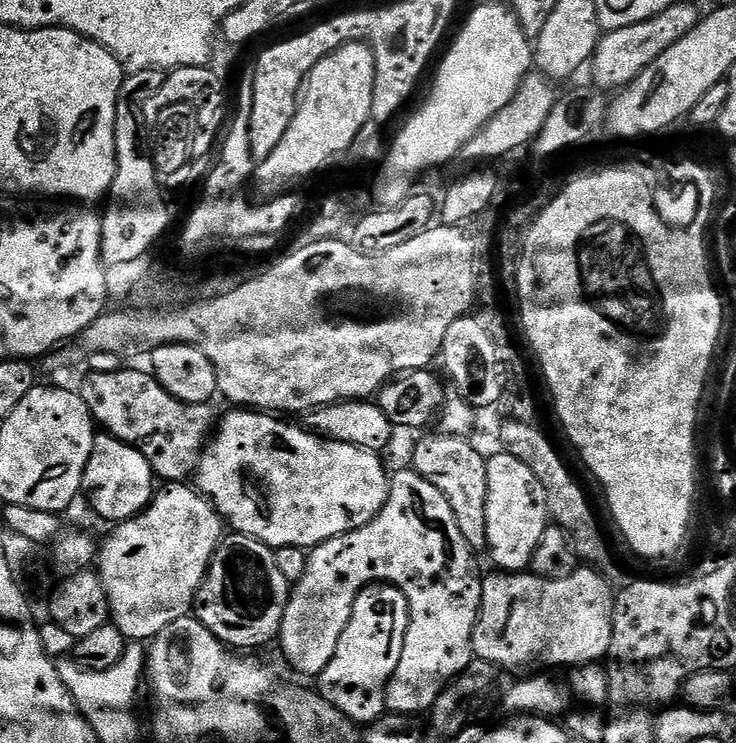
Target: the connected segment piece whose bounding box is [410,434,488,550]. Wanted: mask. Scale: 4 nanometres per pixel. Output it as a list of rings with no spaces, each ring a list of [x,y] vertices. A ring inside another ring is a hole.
[[[424,436],[416,444],[412,452],[411,471],[418,473],[430,486],[435,486],[450,502],[450,510],[454,510],[454,522],[458,522],[458,530],[462,530],[462,538],[466,538],[468,547],[473,550],[487,549],[486,542],[486,466],[485,453],[480,453],[471,443],[471,439],[462,436]]]

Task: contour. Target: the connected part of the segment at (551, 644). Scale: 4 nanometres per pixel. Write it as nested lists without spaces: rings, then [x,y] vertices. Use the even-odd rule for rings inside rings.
[[[587,566],[577,567],[574,574],[570,574],[570,578],[558,578],[551,580],[550,578],[542,578],[541,576],[533,576],[531,574],[495,574],[496,576],[484,576],[480,585],[480,609],[478,610],[478,618],[476,625],[472,631],[472,654],[477,660],[484,660],[488,664],[492,664],[498,670],[504,668],[508,672],[520,672],[523,668],[532,668],[528,670],[536,670],[541,664],[541,669],[556,670],[552,668],[564,668],[569,666],[579,666],[586,664],[594,664],[603,661],[610,650],[610,638],[612,637],[612,605],[614,603],[614,588],[609,584],[600,573]]]

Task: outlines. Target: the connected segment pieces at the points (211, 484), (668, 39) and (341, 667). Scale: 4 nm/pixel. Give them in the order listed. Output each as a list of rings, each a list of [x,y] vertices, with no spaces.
[[[228,410],[224,417],[219,417],[210,439],[204,445],[204,451],[200,454],[200,465],[194,473],[194,484],[204,499],[212,503],[212,507],[220,513],[220,519],[233,533],[241,536],[249,536],[258,542],[267,544],[275,550],[282,546],[298,546],[305,550],[317,548],[322,542],[326,542],[335,536],[341,536],[343,532],[353,532],[362,526],[366,526],[379,514],[388,497],[390,487],[390,472],[384,469],[381,457],[374,452],[368,452],[358,446],[343,444],[337,440],[330,440],[316,435],[315,432],[305,430],[299,423],[287,424],[287,419],[277,418],[275,415],[259,410]]]
[[[678,2],[665,12],[659,12],[649,20],[643,20],[634,26],[622,26],[613,32],[605,31],[590,61],[591,83],[601,90],[624,88],[630,82],[634,82],[634,78],[638,78],[638,74],[642,74],[642,70],[646,70],[646,66],[650,66],[654,58],[658,58],[658,54],[662,54],[674,42],[678,42],[678,38],[688,34],[701,19],[702,12],[694,5]]]
[[[374,584],[358,594],[346,630],[340,632],[338,646],[318,678],[318,691],[343,716],[360,726],[385,715],[384,695],[402,658],[408,629],[408,603],[402,590]]]

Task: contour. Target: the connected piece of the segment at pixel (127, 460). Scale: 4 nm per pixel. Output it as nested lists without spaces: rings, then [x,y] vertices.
[[[97,433],[83,476],[83,495],[102,518],[117,524],[143,512],[156,493],[156,475],[144,454],[107,433]]]

